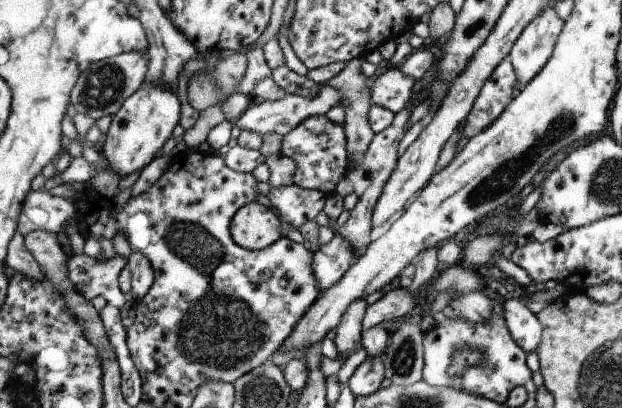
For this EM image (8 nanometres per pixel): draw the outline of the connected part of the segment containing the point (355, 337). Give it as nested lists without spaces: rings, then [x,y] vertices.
[[[359,298],[351,304],[347,313],[343,316],[334,343],[337,347],[339,357],[349,349],[354,349],[363,339],[363,320],[369,309],[368,301]]]

